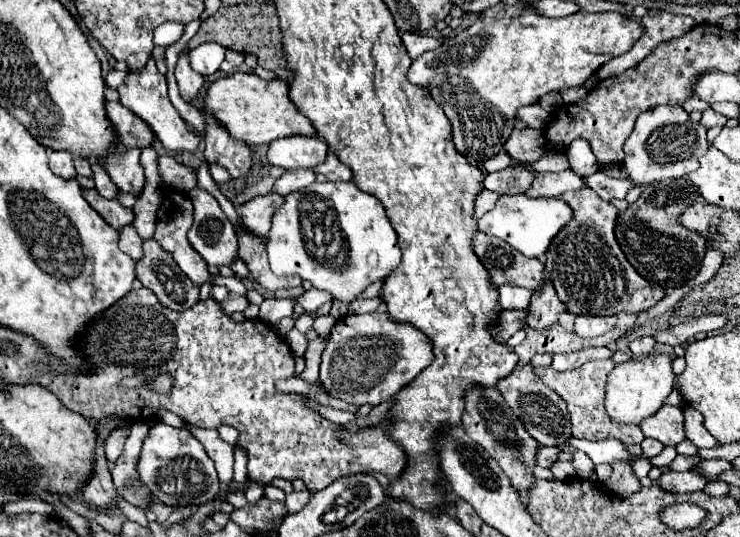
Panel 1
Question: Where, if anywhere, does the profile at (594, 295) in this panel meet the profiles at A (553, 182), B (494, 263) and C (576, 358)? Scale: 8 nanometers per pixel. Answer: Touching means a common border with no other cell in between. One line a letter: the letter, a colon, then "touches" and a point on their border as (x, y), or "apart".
A: touches (572, 190)
B: touches (543, 273)
C: apart

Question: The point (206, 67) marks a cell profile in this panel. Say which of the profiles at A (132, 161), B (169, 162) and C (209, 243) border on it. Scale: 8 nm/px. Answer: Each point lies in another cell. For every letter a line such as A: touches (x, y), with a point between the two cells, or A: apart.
A: apart
B: apart
C: apart

